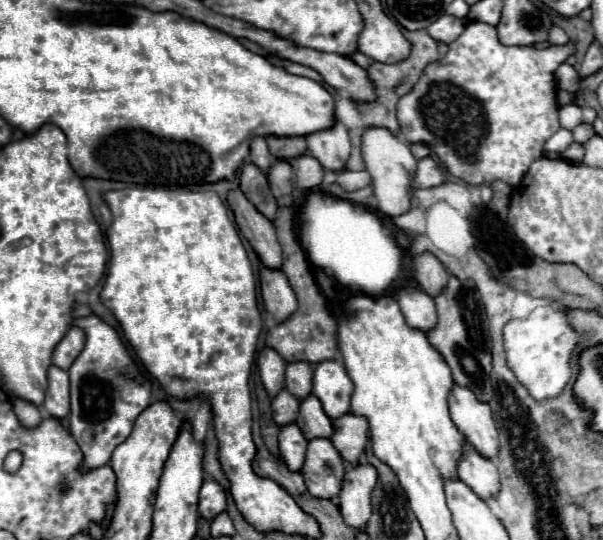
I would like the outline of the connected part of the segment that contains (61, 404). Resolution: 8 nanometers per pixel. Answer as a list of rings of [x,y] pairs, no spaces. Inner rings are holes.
[[[50,365],[48,369],[48,389],[44,397],[44,409],[58,419],[68,417],[70,413],[70,383],[68,373],[64,369],[58,369]]]

